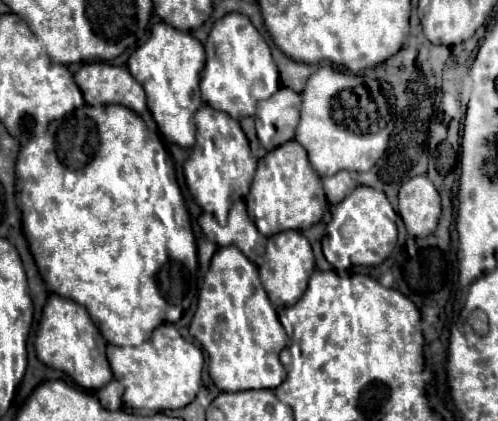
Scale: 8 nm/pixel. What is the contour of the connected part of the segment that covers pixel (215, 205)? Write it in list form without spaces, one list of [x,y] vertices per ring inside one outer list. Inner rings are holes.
[[[205,104],[195,112],[195,124],[196,143],[183,166],[185,182],[193,200],[223,224],[223,220],[227,220],[231,204],[249,194],[257,168],[257,158],[252,155],[249,140],[243,134],[239,122],[225,112],[213,110]]]

